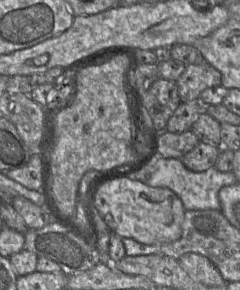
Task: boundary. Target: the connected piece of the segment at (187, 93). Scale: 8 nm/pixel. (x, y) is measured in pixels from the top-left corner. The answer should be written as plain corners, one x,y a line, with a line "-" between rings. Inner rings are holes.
203,61
187,65
176,81
180,101
198,101
203,90
219,86
221,82
221,73
209,63

